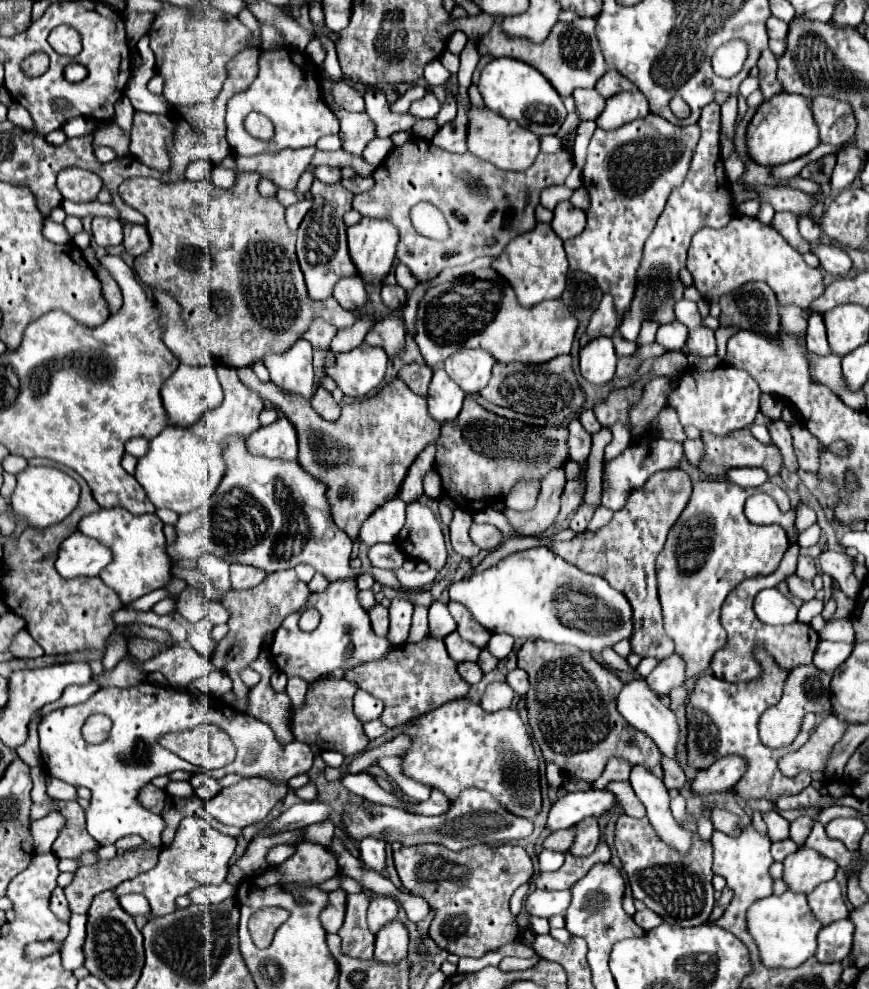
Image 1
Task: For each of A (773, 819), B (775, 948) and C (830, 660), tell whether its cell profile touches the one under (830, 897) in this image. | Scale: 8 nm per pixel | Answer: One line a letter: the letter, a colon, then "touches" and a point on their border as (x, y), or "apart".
A: apart
B: touches (812, 911)
C: apart

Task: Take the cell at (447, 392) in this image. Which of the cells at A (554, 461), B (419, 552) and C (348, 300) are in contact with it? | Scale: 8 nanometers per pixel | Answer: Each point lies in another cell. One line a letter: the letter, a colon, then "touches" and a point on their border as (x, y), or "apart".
A: touches (458, 413)
B: apart
C: apart

